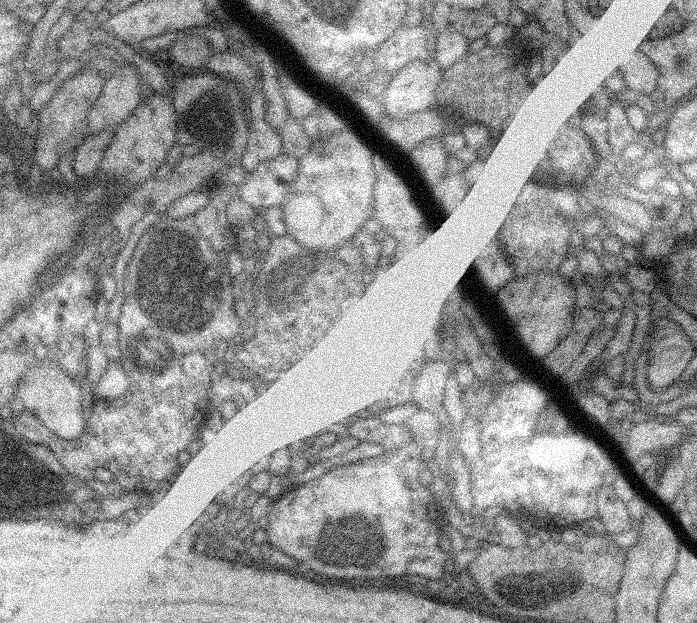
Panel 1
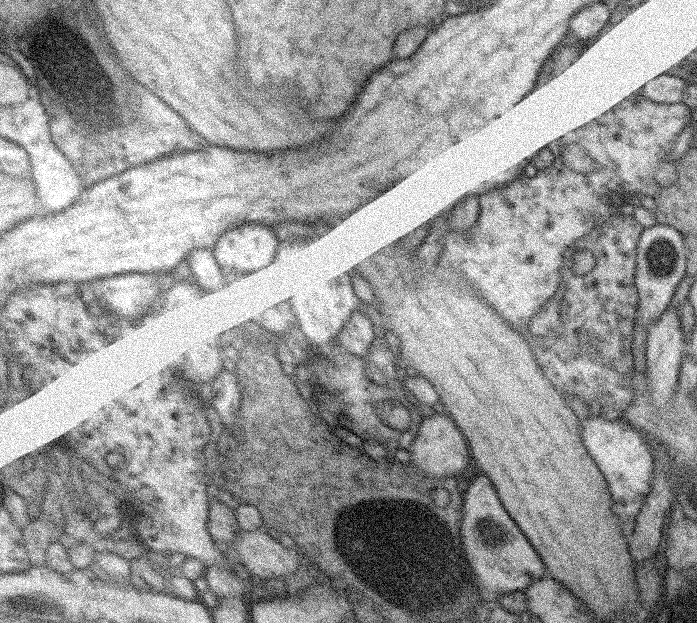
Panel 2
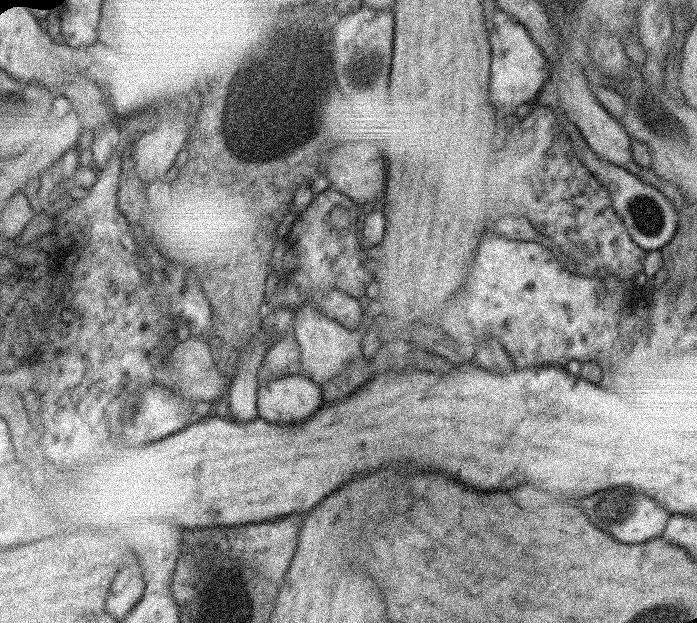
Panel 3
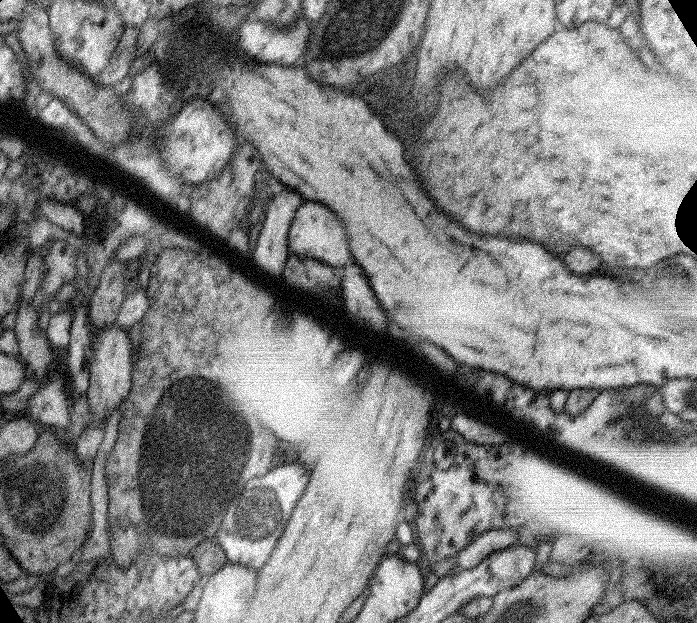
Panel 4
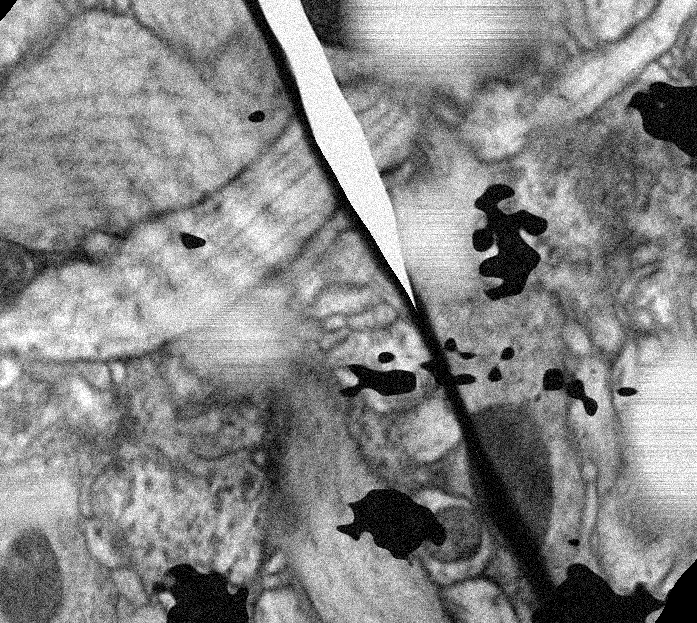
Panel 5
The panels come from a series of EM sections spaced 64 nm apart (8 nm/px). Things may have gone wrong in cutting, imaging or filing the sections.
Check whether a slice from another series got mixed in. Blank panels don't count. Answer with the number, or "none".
1

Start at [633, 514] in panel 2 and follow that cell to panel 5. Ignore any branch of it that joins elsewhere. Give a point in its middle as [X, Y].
[276, 615]

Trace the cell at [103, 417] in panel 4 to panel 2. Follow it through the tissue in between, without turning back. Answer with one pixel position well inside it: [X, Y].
[264, 558]

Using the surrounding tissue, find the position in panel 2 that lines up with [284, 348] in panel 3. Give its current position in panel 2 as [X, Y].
[285, 326]

